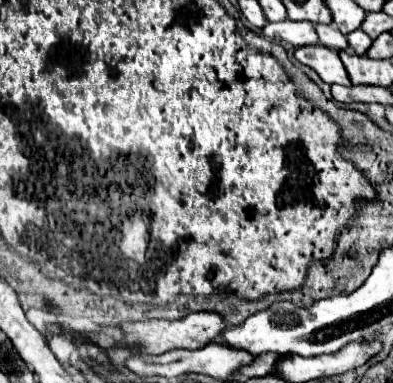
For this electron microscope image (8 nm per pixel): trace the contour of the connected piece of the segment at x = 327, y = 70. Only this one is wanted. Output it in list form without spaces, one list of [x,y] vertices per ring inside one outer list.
[[[315,44],[315,46],[303,46],[297,48],[295,58],[301,64],[307,64],[309,68],[313,68],[323,82],[327,84],[341,84],[341,86],[353,86],[351,80],[347,80],[347,72],[343,68],[343,62],[339,58],[339,52]]]

